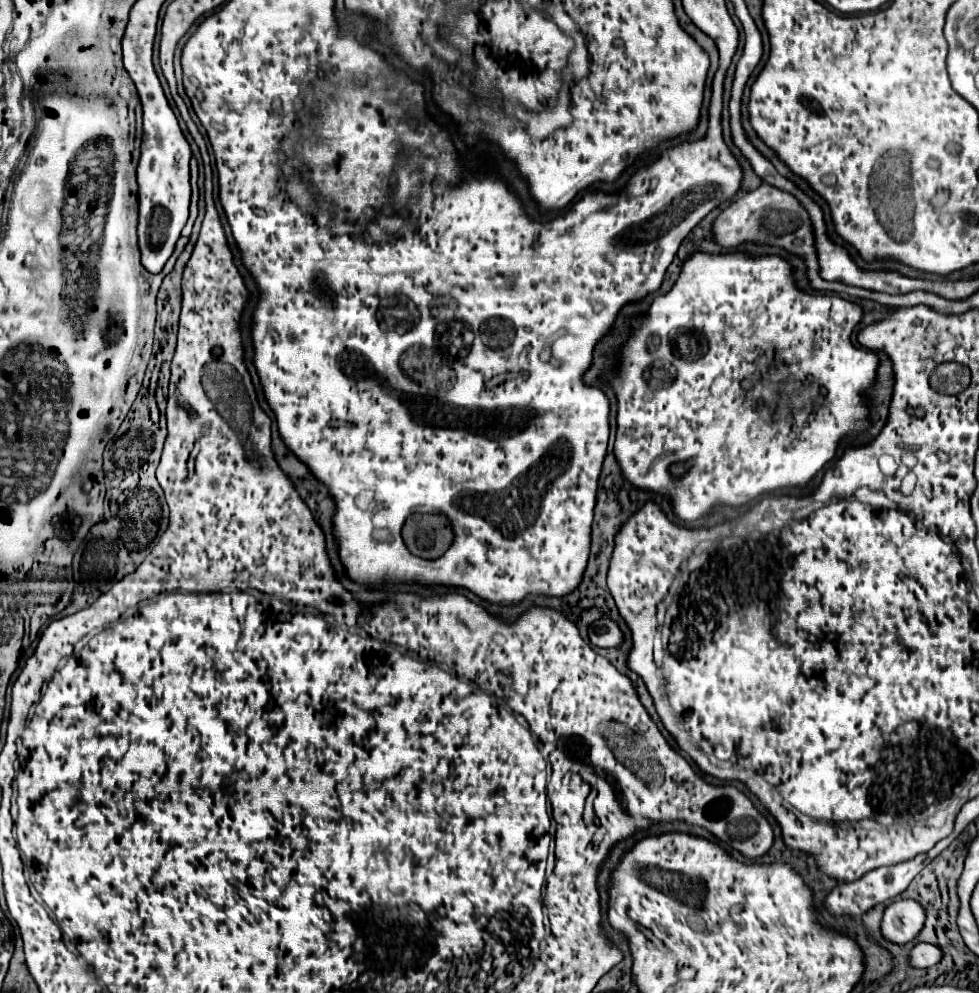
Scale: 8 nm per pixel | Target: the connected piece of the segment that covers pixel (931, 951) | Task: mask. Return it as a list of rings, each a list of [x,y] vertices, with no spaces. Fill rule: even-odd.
[[[918,943],[910,951],[910,965],[916,969],[934,967],[940,959],[942,959],[942,951],[940,951],[940,947],[936,947],[932,943]]]

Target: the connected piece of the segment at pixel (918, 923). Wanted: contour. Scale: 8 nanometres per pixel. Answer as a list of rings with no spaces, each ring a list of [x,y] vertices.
[[[898,899],[890,903],[882,919],[882,935],[896,945],[910,943],[924,925],[924,909],[918,901]]]

